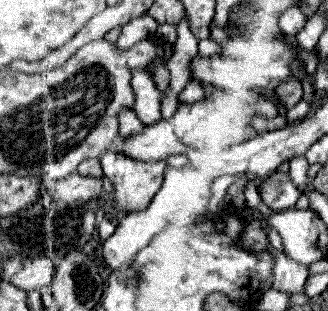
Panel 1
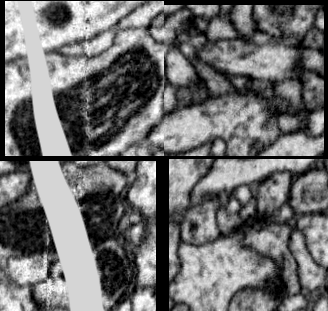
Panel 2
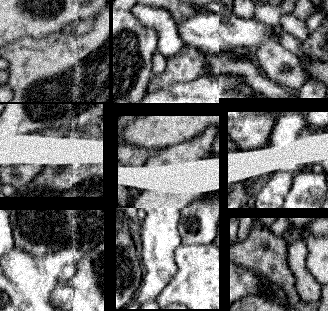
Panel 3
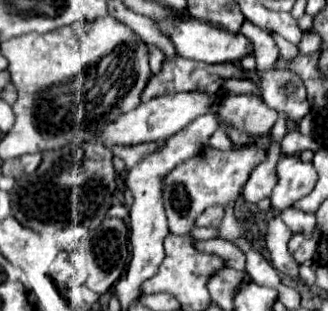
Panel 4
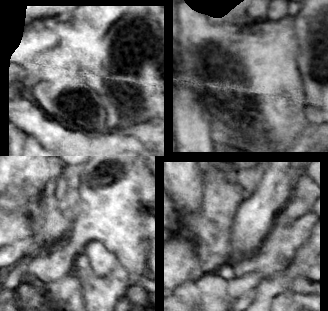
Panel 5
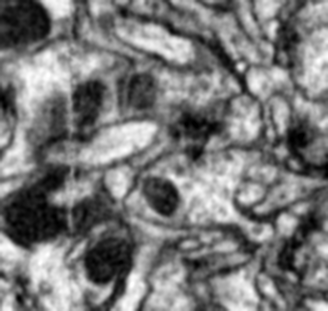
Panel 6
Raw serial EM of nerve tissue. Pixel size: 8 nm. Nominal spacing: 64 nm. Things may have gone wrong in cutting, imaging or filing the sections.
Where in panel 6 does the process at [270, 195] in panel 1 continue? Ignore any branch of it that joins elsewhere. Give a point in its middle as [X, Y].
[264, 172]

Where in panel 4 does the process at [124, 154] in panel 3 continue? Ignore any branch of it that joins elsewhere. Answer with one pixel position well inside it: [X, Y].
[132, 156]

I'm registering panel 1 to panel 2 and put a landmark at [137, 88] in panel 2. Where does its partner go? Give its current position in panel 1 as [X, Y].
[93, 103]

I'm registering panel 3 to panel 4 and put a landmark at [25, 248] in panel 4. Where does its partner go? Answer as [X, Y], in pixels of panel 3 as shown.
[24, 270]

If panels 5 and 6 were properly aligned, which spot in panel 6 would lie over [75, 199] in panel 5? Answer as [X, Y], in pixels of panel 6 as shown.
[199, 228]

